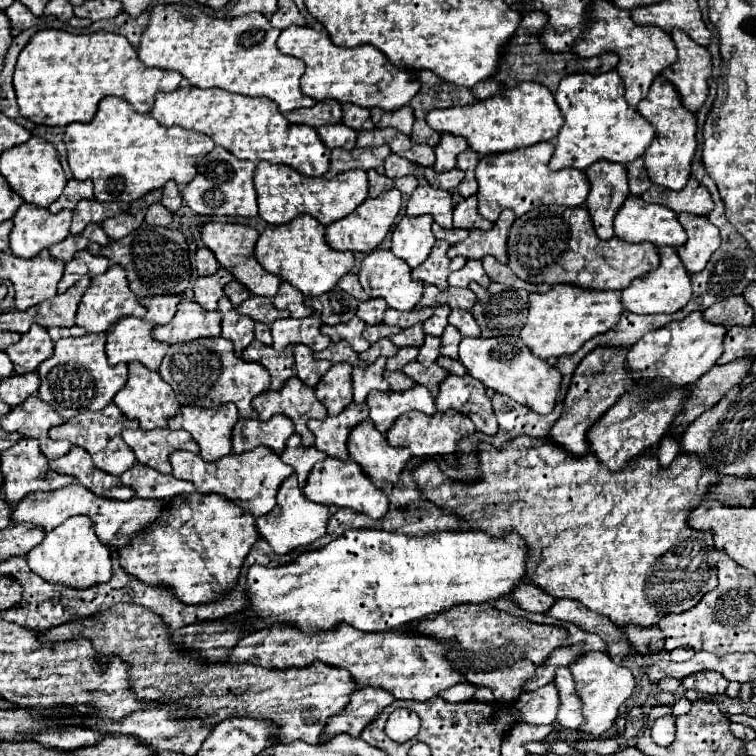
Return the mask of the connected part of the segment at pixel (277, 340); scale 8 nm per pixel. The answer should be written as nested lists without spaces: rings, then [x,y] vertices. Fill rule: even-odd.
[[[317,313],[305,319],[279,319],[271,325],[273,349],[283,351],[287,345],[303,343],[313,351],[323,351],[329,347],[331,339],[321,333],[321,319]]]

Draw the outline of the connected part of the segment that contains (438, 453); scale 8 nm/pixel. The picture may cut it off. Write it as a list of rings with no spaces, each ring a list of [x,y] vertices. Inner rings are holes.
[[[411,411],[405,413],[395,421],[395,425],[387,431],[387,441],[393,447],[407,447],[411,455],[429,455],[429,457],[447,457],[449,449],[455,447],[455,441],[451,441],[451,435],[467,435],[469,429],[475,431],[475,425],[467,421],[461,413],[435,413],[427,417],[425,413]],[[453,443],[453,445],[451,445]]]

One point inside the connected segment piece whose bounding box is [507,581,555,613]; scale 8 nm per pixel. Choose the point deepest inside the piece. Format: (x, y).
(526, 596)

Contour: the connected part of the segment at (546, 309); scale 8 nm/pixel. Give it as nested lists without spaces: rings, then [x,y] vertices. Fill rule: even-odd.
[[[555,285],[547,293],[529,295],[529,315],[519,337],[541,359],[571,355],[585,341],[615,329],[621,313],[621,291],[585,291],[575,285]]]

